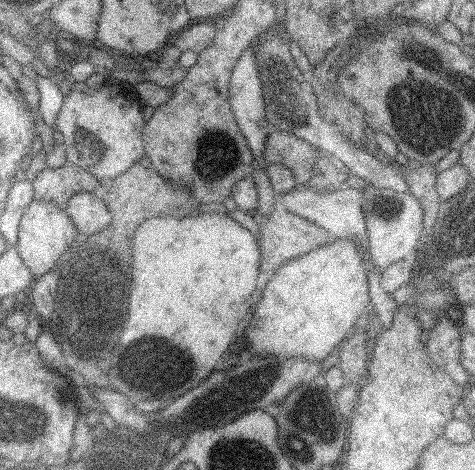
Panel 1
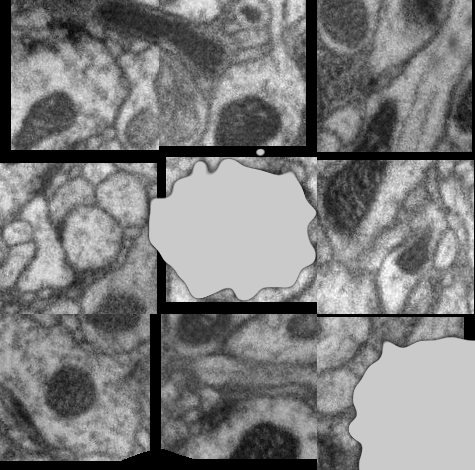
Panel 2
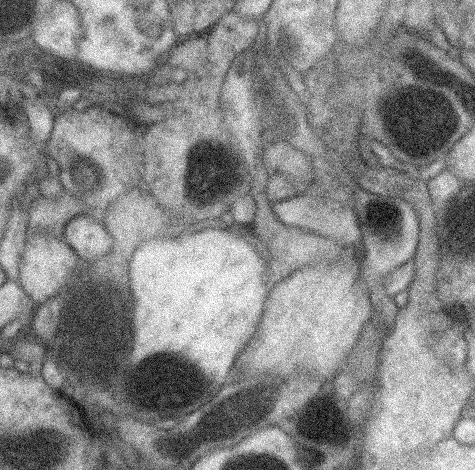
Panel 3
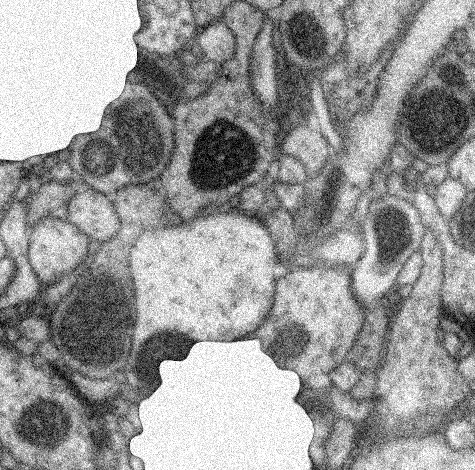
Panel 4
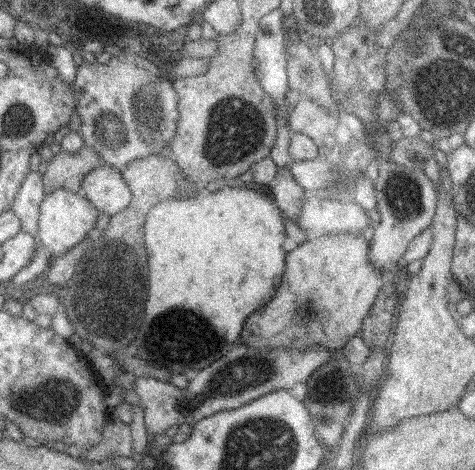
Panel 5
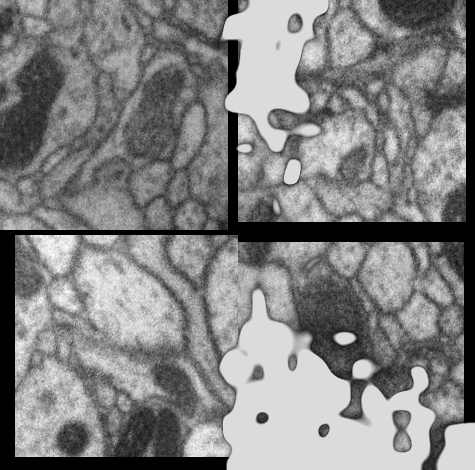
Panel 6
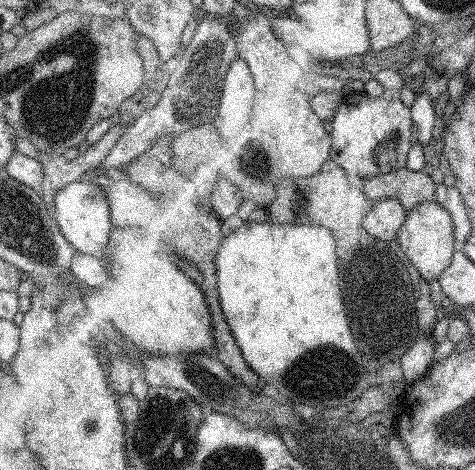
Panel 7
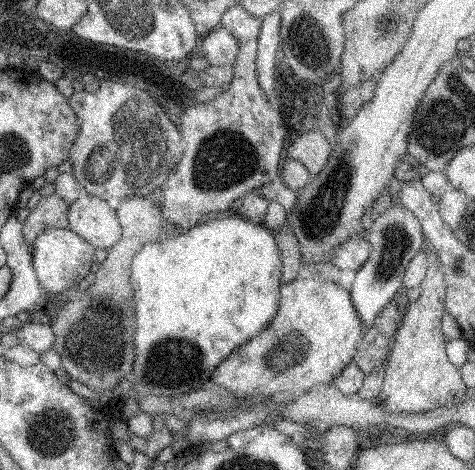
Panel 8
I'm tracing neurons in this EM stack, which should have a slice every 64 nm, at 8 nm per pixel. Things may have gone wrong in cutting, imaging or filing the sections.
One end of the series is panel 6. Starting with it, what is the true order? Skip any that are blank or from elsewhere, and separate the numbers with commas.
6, 7, 1, 3, 5, 4, 8, 2

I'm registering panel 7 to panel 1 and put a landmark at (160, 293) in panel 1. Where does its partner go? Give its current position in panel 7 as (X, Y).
(309, 300)

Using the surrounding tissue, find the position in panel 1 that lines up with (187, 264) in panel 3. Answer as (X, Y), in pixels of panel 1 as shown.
(188, 247)

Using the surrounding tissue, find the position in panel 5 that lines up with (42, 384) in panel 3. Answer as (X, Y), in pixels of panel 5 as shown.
(51, 333)

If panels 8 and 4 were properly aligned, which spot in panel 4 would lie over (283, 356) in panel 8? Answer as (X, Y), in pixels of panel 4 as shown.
(282, 350)

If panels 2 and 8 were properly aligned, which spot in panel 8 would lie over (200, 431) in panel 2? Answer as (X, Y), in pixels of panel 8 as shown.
(177, 469)

